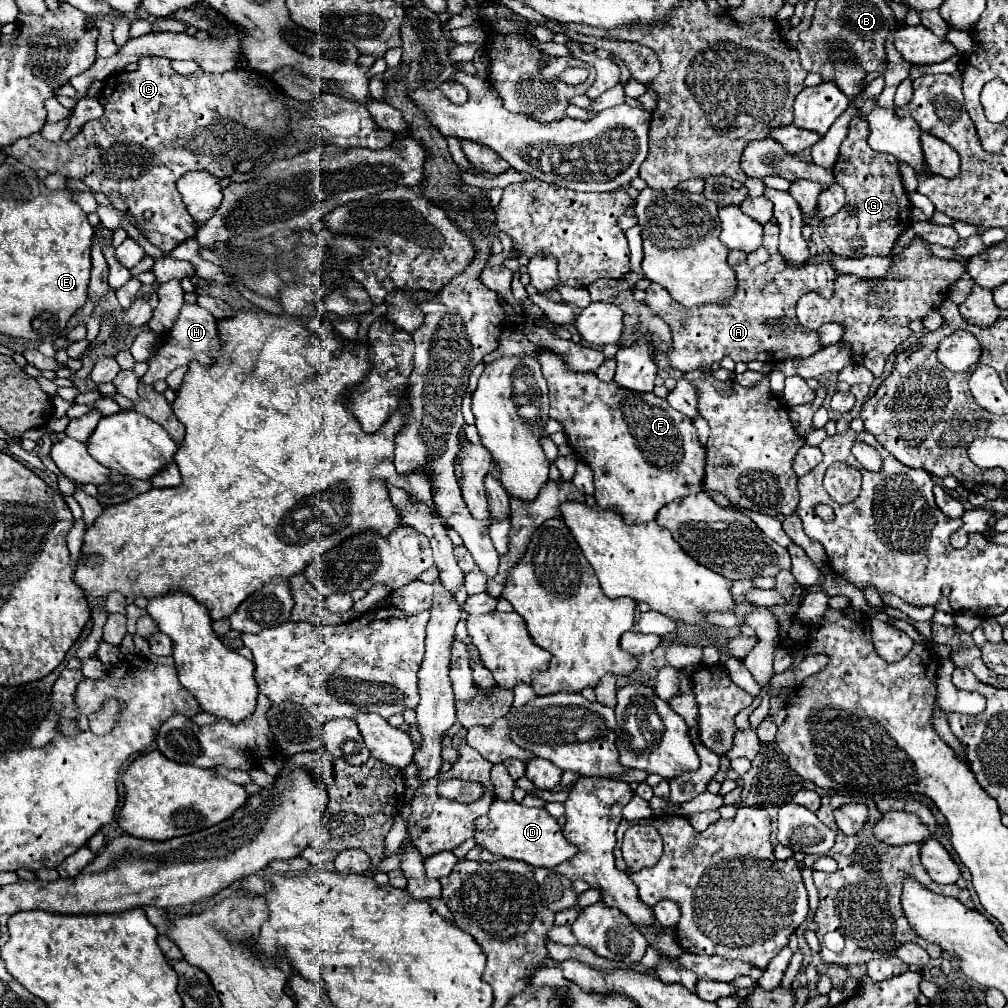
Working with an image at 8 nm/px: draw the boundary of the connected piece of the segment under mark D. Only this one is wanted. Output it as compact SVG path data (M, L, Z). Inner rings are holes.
M496 798L486 816L476 820L474 838L478 846L488 848L492 854L524 860L534 868L556 868L564 860L570 860L576 854L576 848L564 838L556 818L552 818L544 808L526 808L518 802L504 802Z

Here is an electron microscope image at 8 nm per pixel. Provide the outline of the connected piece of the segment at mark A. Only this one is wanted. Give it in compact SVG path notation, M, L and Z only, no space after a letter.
M768 222L764 226L764 246L770 252L770 258L768 258L768 262L764 262L760 266L750 268L748 262L746 262L744 252L732 250L728 254L728 264L736 272L736 292L734 292L732 298L728 298L720 304L702 304L702 306L696 306L696 308L684 308L684 306L676 304L672 300L672 296L668 296L668 292L664 292L664 288L660 288L660 284L650 284L650 288L646 290L646 298L642 302L656 316L660 316L672 330L672 350L668 352L668 362L674 370L692 372L702 364L710 366L714 362L720 362L724 356L730 356L734 362L750 362L750 360L782 362L786 358L808 358L808 356L816 354L818 350L822 350L818 332L806 330L798 324L798 320L796 320L796 302L806 292L818 292L824 298L832 298L836 272L827 262L807 264L802 268L796 268L796 270L792 266L788 266L784 256L778 252L778 232L780 230L778 230L776 222Z

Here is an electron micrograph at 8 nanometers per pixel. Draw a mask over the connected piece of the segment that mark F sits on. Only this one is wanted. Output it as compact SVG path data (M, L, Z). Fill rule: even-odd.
M540 350L538 352L538 362L542 364L542 374L544 378L548 380L548 388L550 388L550 418L558 420L564 424L564 432L568 436L568 444L572 448L572 452L578 456L578 460L584 460L586 464L590 464L590 468L594 470L594 498L596 498L596 504L600 508L614 508L618 512L622 512L624 520L628 524L642 524L642 522L650 522L654 520L656 512L666 506L668 502L674 502L678 498L684 498L688 494L694 494L694 492L702 492L702 476L704 476L704 462L706 462L706 450L704 446L698 442L698 436L696 436L696 428L692 424L692 420L680 412L676 412L664 398L658 398L654 396L652 392L648 394L638 394L638 392L624 392L624 388L616 388L616 384L608 382L604 384L602 380L596 380L596 374L588 372L588 374L574 374L574 372L568 372L564 368L564 360L560 360L558 354L550 352L550 350Z

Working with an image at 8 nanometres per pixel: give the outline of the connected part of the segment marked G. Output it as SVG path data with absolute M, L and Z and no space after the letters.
M854 116L848 124L848 136L840 146L838 162L834 164L834 178L846 190L846 206L818 224L820 236L834 256L862 258L888 256L898 236L910 226L910 200L902 186L898 160L894 156L868 148L868 124Z

